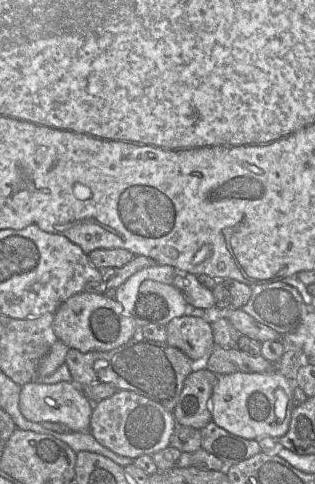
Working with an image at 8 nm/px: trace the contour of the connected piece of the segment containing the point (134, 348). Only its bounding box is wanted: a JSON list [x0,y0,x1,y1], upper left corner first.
[65,335,199,412]

